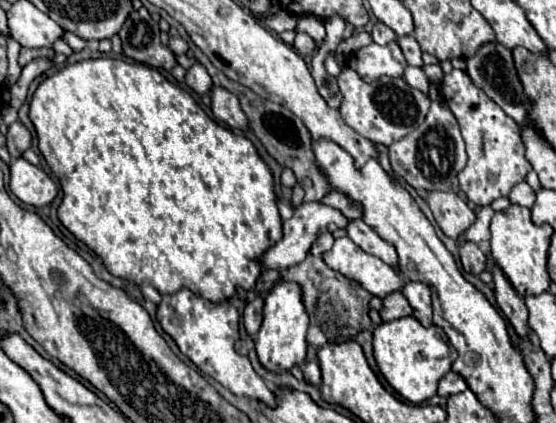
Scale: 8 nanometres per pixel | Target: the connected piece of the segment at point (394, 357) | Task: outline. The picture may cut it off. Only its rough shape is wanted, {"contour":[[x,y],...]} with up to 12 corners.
{"contour":[[414,317],[376,327],[374,357],[410,403],[436,395],[458,353]]}

